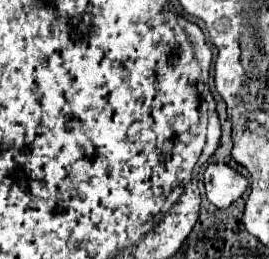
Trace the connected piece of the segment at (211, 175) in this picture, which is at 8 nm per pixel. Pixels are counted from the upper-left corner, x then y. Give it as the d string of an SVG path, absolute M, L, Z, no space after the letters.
M209 163L203 183L207 199L219 209L227 209L233 201L237 201L249 185L247 177L231 169L227 163Z

